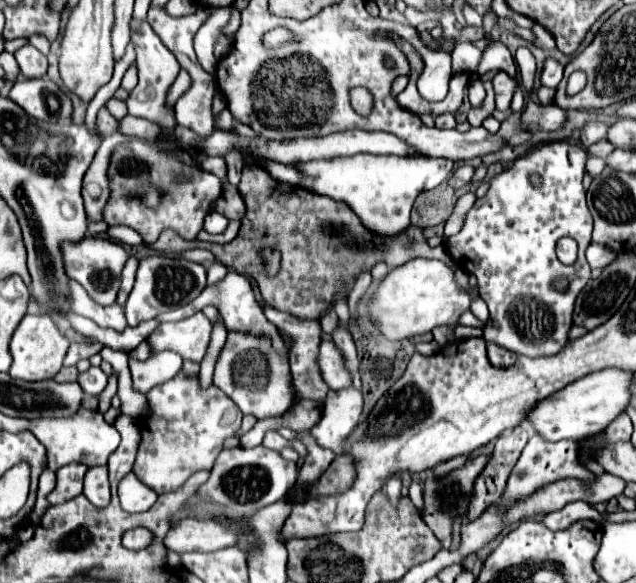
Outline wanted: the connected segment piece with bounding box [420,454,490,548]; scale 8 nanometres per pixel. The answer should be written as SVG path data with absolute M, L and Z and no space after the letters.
M488 454L474 456L462 468L456 468L444 476L434 476L434 470L428 470L428 476L426 476L424 488L422 488L424 506L420 510L420 516L426 522L426 526L430 526L434 536L440 540L442 548L450 548L450 544L452 544L454 518L468 514L470 498L474 492L474 478L478 478L478 472L482 472L482 466L486 466L486 458L490 458L490 456Z

